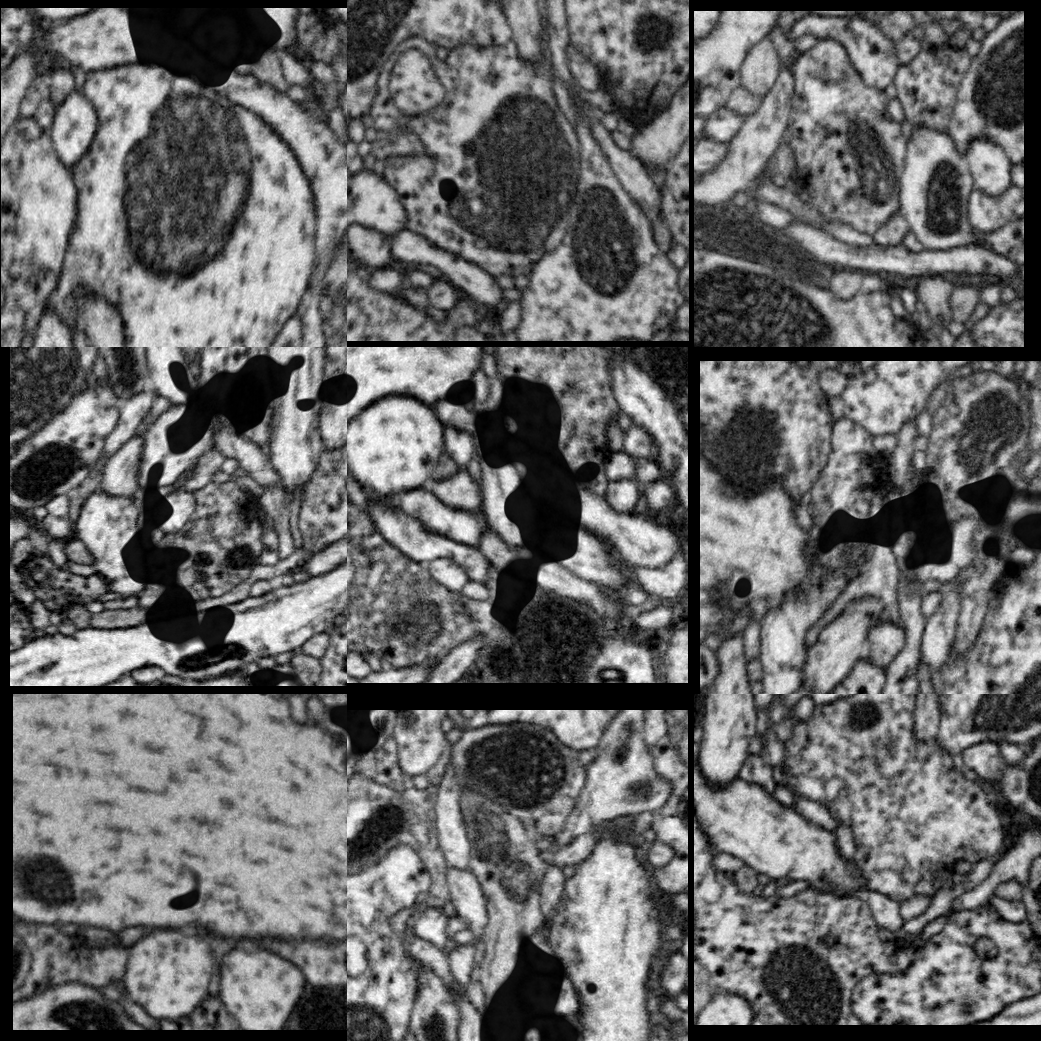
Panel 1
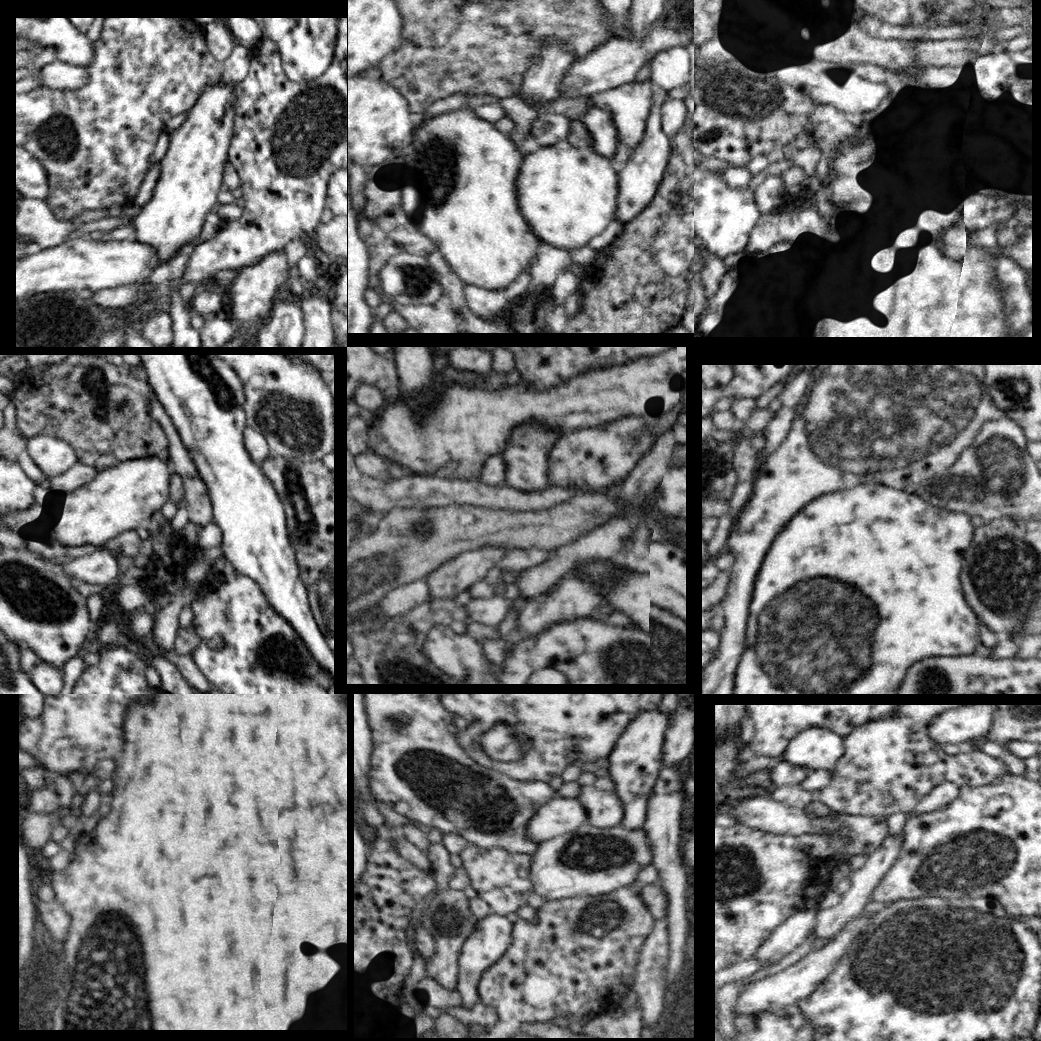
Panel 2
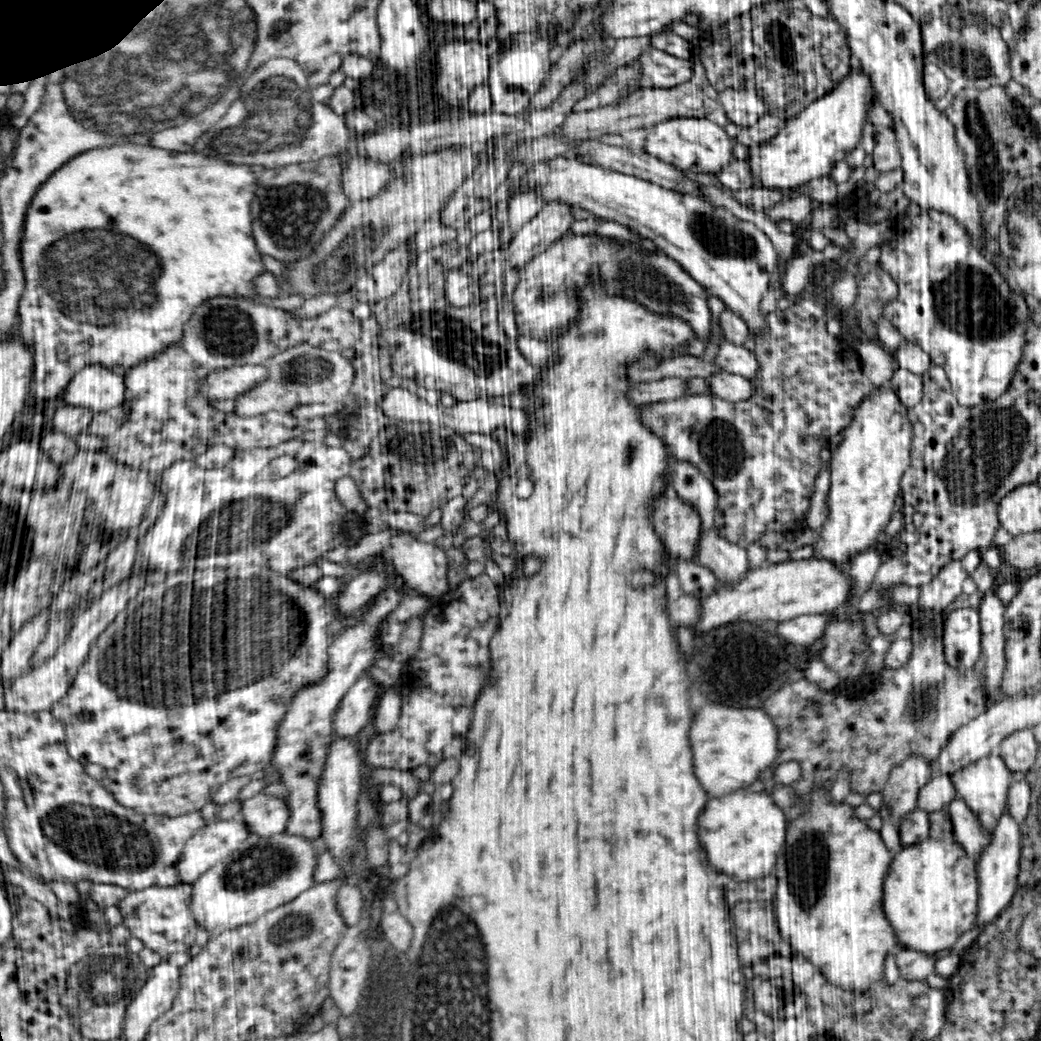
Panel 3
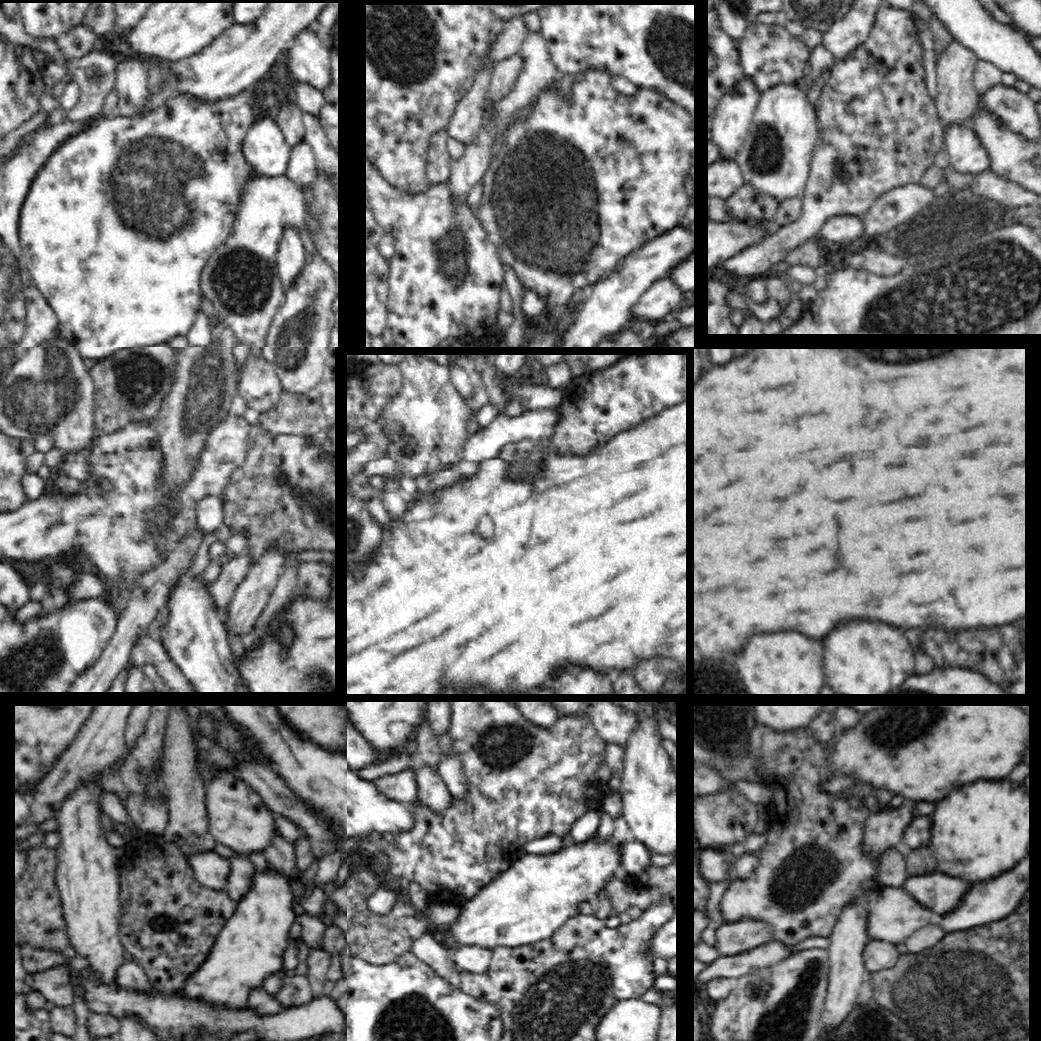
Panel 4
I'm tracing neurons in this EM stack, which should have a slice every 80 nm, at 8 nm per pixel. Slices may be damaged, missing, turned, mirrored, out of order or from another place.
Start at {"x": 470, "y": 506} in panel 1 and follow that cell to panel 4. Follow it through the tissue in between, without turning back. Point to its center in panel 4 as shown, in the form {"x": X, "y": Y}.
{"x": 940, "y": 892}

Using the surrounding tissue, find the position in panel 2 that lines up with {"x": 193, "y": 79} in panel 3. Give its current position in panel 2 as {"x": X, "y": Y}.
{"x": 927, "y": 422}

